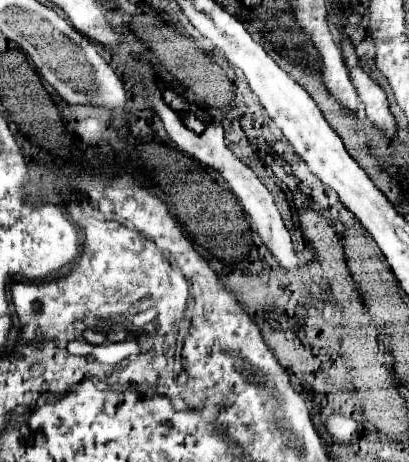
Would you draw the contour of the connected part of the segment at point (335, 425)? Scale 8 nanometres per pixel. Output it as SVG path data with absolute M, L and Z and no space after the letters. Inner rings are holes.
M333 414L327 418L325 426L327 426L329 434L343 444L351 444L357 440L357 424L351 418L345 418L341 414Z

